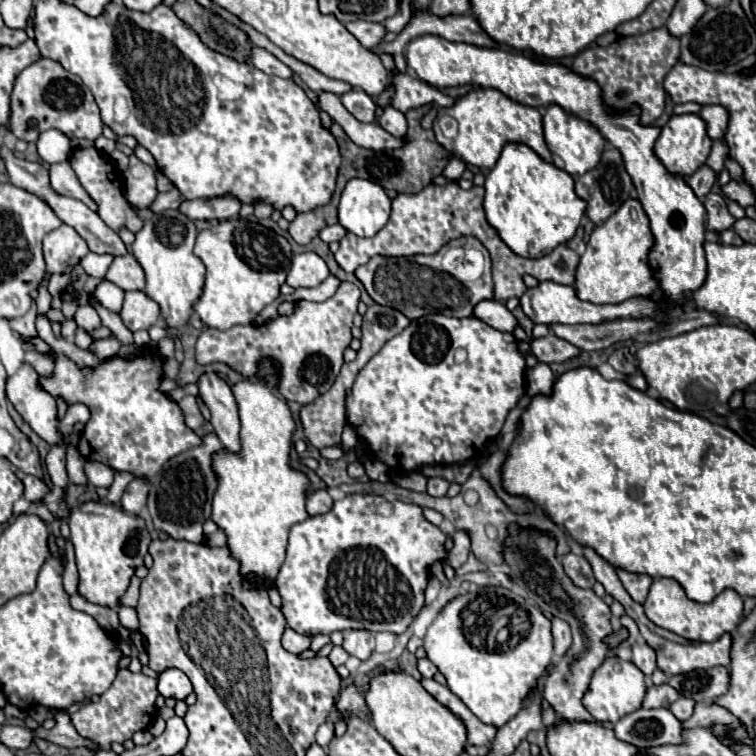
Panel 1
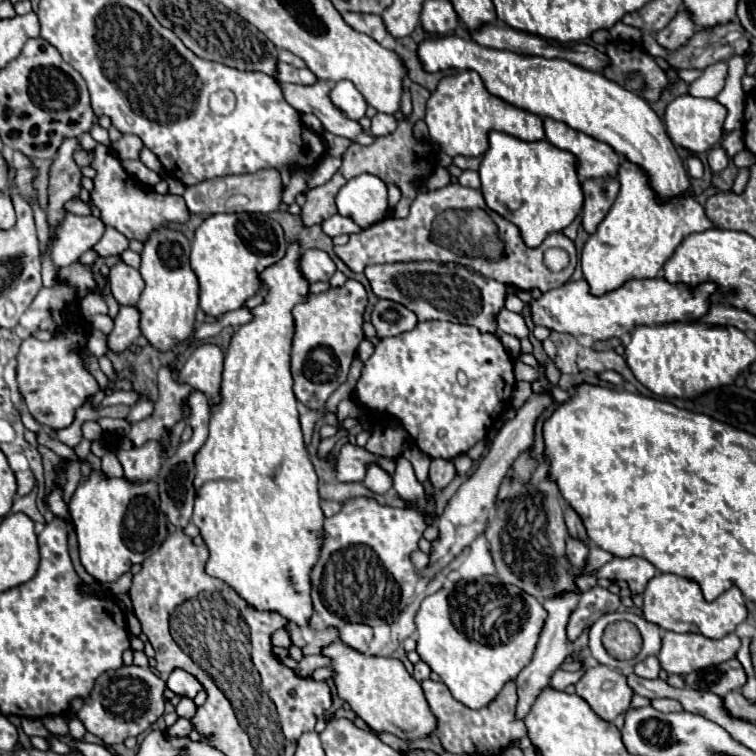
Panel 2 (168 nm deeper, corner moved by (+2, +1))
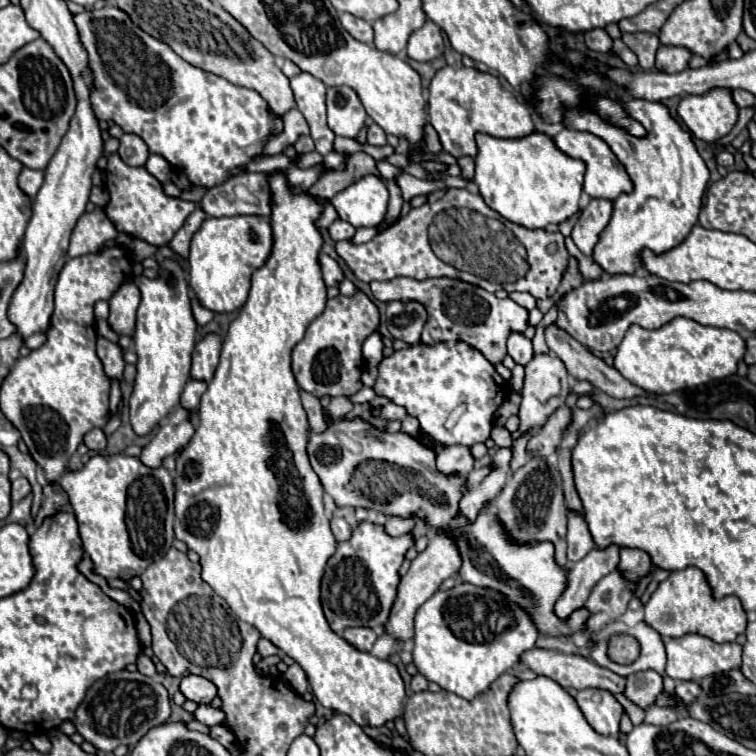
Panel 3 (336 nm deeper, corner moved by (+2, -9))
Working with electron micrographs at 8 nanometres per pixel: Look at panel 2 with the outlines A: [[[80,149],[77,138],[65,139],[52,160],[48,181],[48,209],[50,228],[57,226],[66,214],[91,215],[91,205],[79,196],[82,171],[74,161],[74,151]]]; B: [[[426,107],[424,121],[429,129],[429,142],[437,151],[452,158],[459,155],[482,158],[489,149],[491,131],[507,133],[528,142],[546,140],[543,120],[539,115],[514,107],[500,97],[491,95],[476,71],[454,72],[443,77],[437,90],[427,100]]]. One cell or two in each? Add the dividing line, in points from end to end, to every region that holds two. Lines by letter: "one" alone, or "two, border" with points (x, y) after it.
A: two, border (78, 196), (69, 199), (62, 206), (65, 214)
B: one

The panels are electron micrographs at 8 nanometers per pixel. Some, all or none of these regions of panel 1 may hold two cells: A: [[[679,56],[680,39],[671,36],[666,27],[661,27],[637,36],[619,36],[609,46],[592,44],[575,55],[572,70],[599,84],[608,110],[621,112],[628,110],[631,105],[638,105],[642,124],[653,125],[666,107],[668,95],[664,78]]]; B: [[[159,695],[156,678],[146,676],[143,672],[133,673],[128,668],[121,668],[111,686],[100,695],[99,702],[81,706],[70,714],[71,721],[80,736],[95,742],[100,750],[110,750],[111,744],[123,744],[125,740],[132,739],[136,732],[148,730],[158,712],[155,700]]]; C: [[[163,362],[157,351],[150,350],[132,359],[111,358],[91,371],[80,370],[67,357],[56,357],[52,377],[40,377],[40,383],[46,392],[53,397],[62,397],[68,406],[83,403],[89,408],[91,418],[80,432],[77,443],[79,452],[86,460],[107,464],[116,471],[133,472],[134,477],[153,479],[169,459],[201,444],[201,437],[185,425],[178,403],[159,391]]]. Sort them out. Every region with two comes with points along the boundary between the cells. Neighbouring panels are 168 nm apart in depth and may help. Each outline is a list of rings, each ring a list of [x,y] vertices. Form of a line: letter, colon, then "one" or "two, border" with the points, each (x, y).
A: one
B: one
C: one

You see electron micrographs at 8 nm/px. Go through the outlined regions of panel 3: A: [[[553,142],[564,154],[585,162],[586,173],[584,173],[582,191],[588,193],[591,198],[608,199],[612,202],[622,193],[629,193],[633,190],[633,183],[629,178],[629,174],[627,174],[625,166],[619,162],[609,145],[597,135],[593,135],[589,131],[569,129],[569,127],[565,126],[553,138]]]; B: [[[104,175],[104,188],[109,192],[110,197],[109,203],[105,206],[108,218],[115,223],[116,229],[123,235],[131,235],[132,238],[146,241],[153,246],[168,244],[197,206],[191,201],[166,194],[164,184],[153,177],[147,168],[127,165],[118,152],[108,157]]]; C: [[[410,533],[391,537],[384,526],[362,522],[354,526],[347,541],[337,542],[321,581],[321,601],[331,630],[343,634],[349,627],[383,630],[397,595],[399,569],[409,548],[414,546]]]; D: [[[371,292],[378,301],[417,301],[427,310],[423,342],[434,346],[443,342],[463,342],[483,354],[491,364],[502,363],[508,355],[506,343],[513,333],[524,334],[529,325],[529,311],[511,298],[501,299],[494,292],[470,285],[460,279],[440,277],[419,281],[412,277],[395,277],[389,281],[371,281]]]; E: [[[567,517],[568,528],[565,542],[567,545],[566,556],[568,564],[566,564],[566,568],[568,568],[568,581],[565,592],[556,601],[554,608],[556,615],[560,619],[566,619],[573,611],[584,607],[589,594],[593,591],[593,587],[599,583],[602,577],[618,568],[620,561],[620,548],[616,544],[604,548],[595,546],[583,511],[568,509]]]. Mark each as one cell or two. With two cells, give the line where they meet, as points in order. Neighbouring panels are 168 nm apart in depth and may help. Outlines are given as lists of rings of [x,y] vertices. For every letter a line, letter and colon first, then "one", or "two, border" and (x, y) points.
A: one
B: one
C: one
D: one
E: two, border (595, 546), (579, 560), (568, 562)

